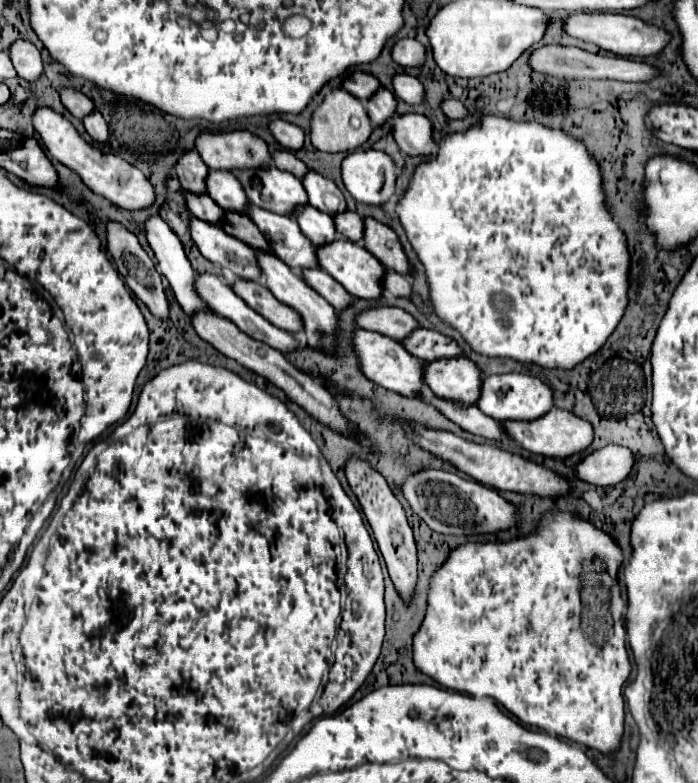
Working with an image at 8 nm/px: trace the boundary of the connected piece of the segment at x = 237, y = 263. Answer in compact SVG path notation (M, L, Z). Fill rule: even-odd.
M192 216L190 234L192 234L194 244L202 252L202 256L208 258L210 262L218 262L222 268L226 268L238 278L246 278L246 280L260 278L254 250L242 240L228 236L220 226L208 224Z

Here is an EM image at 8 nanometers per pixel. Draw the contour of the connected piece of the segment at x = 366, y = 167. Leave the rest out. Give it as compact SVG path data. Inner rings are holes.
M378 150L348 152L342 160L342 180L346 190L366 204L384 204L394 196L396 172L388 154Z

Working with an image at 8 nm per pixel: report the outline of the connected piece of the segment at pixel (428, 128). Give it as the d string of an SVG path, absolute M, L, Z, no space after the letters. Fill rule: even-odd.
M394 114L392 136L402 152L410 156L430 156L434 152L432 122L422 114Z

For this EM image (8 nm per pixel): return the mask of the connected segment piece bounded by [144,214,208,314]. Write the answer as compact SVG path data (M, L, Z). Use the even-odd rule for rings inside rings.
M150 216L144 222L146 240L158 260L158 268L162 276L170 282L178 304L184 308L186 314L194 314L196 310L208 310L208 306L198 298L198 294L192 288L194 282L194 270L184 254L182 242L178 236L170 230L170 226L158 216Z

